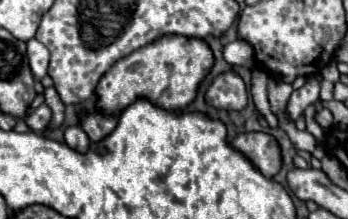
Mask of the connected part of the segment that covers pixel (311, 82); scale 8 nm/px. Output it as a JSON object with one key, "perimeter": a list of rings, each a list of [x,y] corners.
{"perimeter":[[[314,74],[314,76],[308,76],[306,78],[306,84],[298,90],[292,92],[288,100],[288,115],[290,118],[296,118],[304,112],[304,108],[308,104],[314,104],[318,100],[318,92],[320,92],[320,82],[322,82],[322,76],[320,74]]]}

